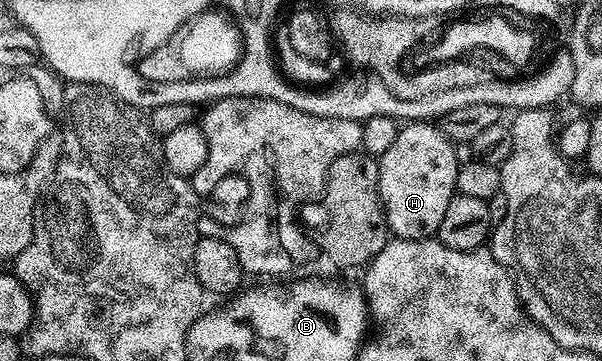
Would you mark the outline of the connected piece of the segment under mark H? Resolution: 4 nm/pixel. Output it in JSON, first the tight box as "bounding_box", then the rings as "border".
{"bounding_box":[379,121,459,241],"border":[[[413,121],[404,124],[399,130],[393,147],[385,151],[379,162],[379,197],[383,201],[383,213],[387,216],[387,228],[395,237],[404,237],[414,241],[426,241],[434,238],[441,227],[441,219],[445,219],[445,211],[449,203],[457,195],[457,171],[459,161],[455,158],[453,142],[438,124],[430,121]]]}

